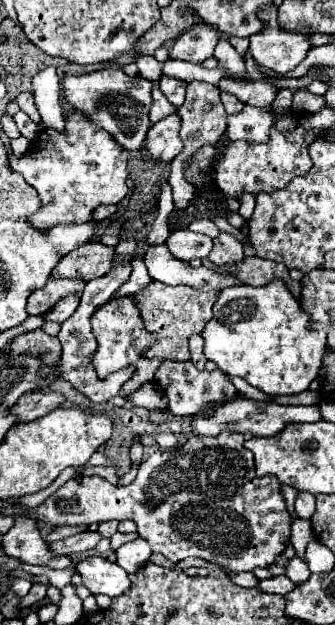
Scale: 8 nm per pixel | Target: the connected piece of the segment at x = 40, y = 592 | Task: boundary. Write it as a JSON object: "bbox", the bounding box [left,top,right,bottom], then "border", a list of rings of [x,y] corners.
{"bbox":[22,584,48,608],"border":[[[34,584],[32,590],[30,590],[30,594],[28,594],[26,598],[22,598],[22,606],[28,608],[28,606],[44,600],[44,598],[46,598],[46,588],[48,588],[48,586],[44,586],[44,584]]]}

